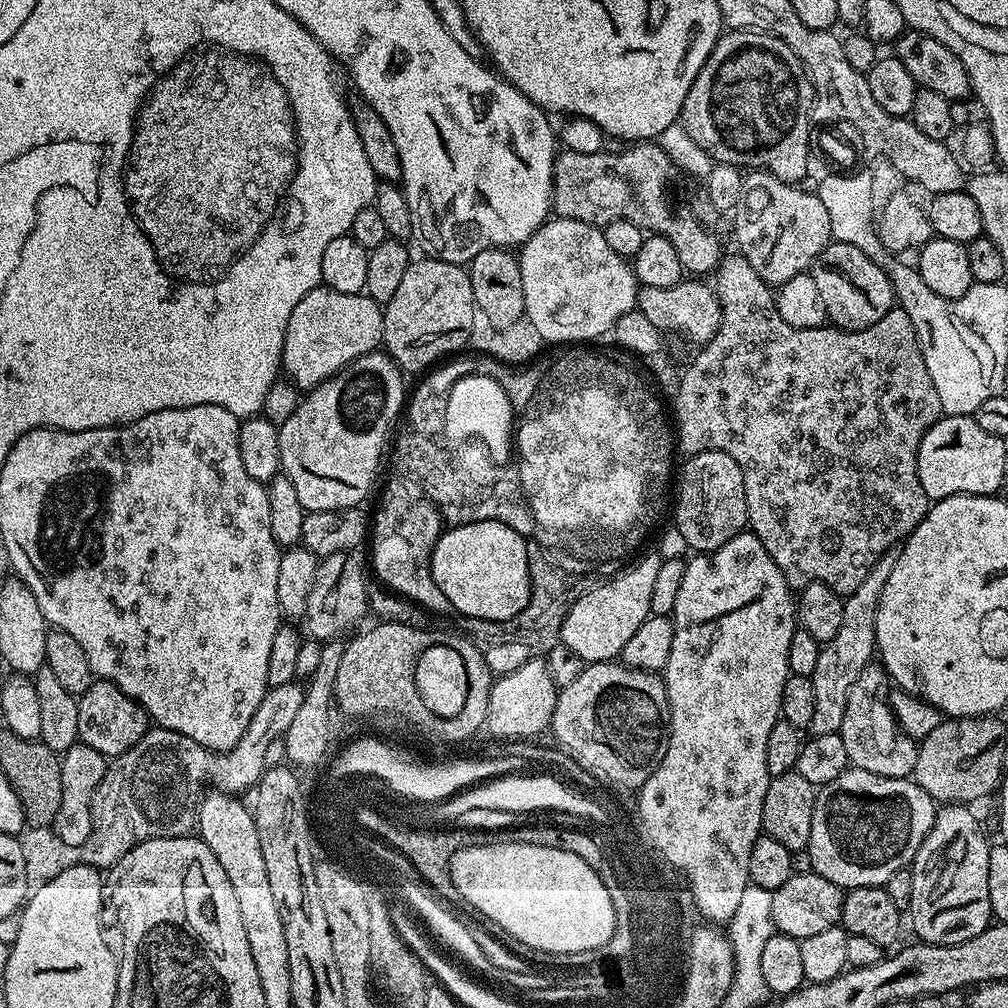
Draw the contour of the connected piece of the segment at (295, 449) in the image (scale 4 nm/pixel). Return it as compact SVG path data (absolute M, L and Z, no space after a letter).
M367 352L362 358L347 364L329 380L324 380L317 388L311 389L305 395L308 397L300 400L298 410L294 410L294 414L290 414L290 418L286 418L286 422L279 425L280 467L283 475L290 478L295 492L298 493L298 502L302 502L305 513L342 510L365 503L363 500L367 498L368 491L376 480L376 471L380 468L384 447L387 444L389 447L394 425L406 404L404 380L405 373L400 371L400 367L392 361L387 352Z

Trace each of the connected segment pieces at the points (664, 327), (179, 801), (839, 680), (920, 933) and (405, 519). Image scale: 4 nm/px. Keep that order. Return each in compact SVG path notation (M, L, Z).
M681 278L674 286L643 286L636 294L636 308L663 333L677 332L695 346L708 344L720 325L721 307L713 285L700 280Z
M291 682L277 688L269 687L258 710L254 710L254 718L250 718L250 726L246 726L246 734L242 734L238 746L234 746L228 752L209 752L206 746L194 742L194 738L186 738L186 734L152 726L137 744L130 746L130 750L126 750L120 756L111 757L106 774L94 792L90 838L86 838L86 842L80 845L79 859L91 868L111 869L131 848L142 842L154 838L189 835L197 827L200 801L204 799L209 786L233 794L244 794L240 792L246 791L247 788L248 791L255 789L270 760L270 742L283 737L284 731L288 729L302 706L304 688L297 684Z
M899 547L886 550L870 566L870 574L862 581L862 586L844 597L842 610L842 626L838 626L838 634L830 638L821 647L818 662L811 676L814 686L814 718L810 718L807 731L813 736L818 734L834 734L842 726L842 718L846 714L846 700L850 698L850 686L862 674L862 670L873 663L876 651L876 619L878 618L878 602L884 589L884 584L890 579L890 570L894 570L894 562L900 553Z
M962 804L943 805L936 813L936 821L926 834L918 854L912 859L912 889L906 916L912 919L915 939L926 944L961 944L978 934L982 934L993 923L990 906L990 841L984 837L971 807Z
M411 478L392 480L380 496L376 520L370 524L372 568L381 585L405 601L413 600L428 612L449 611L448 599L432 577L432 551L442 531L442 517L436 503Z

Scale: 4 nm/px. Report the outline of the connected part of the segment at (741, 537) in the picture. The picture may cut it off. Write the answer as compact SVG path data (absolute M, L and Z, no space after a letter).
M751 530L740 532L734 538L730 538L730 542L726 542L726 546L722 546L713 552L696 554L685 563L684 573L682 574L682 586L678 590L678 598L674 602L674 610L670 617L674 626L674 646L670 646L670 662L666 662L662 673L662 679L666 686L666 694L668 695L668 713L670 714L670 722L668 723L668 745L666 746L666 754L662 758L662 762L658 762L658 766L654 770L654 774L650 774L650 778L646 778L646 782L640 785L640 789L644 792L644 820L648 820L648 828L652 828L652 836L656 836L656 844L660 844L660 848L664 848L664 852L668 852L668 856L672 856L672 860L676 860L676 864L680 864L680 868L684 868L684 872L688 872L685 877L687 887L690 889L690 900L694 905L695 911L709 925L724 926L734 916L734 910L741 901L742 894L750 885L748 879L748 871L750 870L750 850L754 850L754 842L762 835L764 823L762 822L762 806L766 802L766 790L768 789L769 775L766 770L766 742L770 738L770 730L774 730L774 726L781 720L780 707L782 706L782 690L786 686L789 678L788 655L790 654L790 638L794 638L798 627L796 618L796 600L794 599L794 590L786 582L786 578L782 574L782 570L778 570L778 566L774 562L774 558L770 558L770 554L766 550L766 546L762 546L762 542L755 536Z

